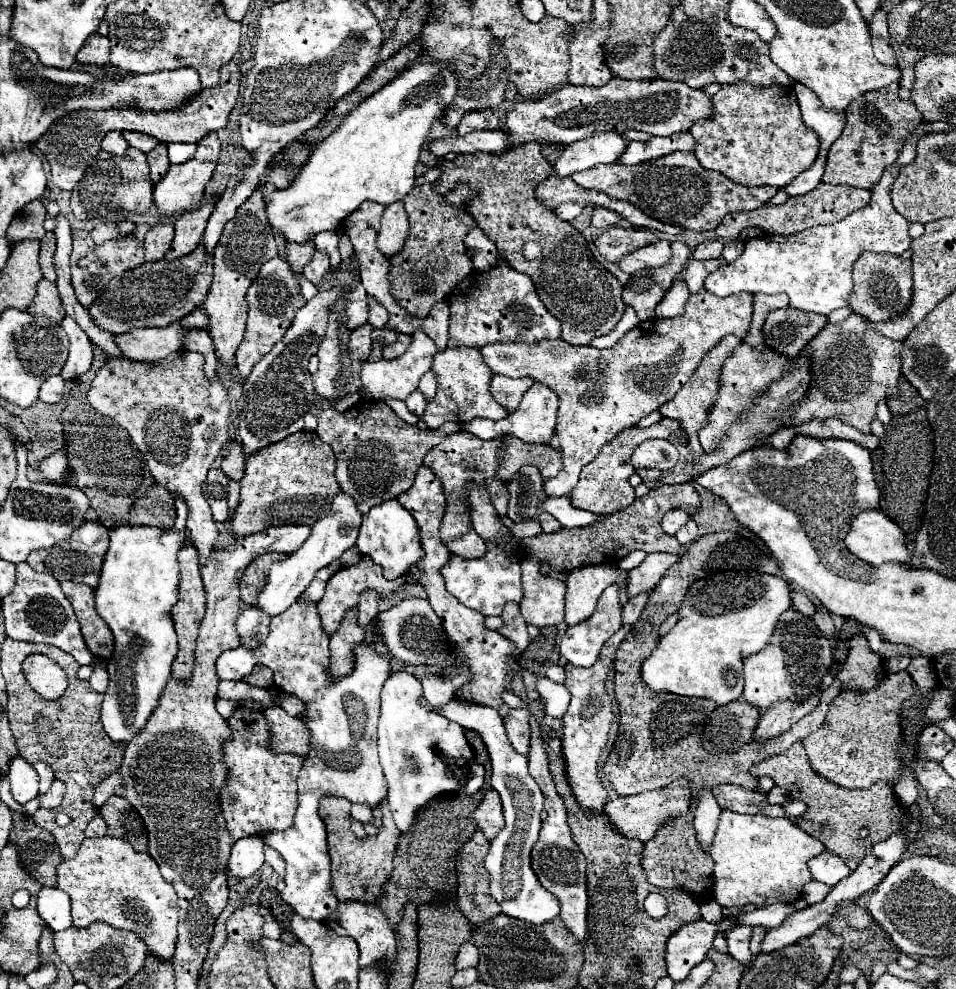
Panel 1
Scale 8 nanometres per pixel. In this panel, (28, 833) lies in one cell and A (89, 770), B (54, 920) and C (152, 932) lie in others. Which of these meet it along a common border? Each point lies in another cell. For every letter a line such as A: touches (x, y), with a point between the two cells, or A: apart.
A: touches (49, 832)
B: touches (50, 886)
C: touches (56, 872)

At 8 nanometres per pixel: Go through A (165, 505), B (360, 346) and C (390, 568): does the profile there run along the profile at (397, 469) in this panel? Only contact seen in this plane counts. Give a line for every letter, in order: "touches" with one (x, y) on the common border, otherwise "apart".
A: apart
B: apart
C: touches (379, 504)

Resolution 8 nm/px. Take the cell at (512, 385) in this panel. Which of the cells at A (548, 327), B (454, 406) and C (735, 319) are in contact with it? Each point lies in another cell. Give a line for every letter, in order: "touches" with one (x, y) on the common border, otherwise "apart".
A: apart
B: touches (494, 398)
C: touches (515, 377)

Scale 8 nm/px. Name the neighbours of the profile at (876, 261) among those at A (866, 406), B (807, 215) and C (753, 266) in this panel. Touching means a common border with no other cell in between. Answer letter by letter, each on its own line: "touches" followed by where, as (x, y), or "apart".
A: touches (861, 316)
B: apart
C: touches (855, 262)

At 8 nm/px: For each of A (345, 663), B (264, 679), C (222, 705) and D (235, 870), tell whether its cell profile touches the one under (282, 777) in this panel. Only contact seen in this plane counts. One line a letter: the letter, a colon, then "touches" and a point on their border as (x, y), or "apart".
A: apart
B: apart
C: touches (232, 714)
D: touches (248, 836)

